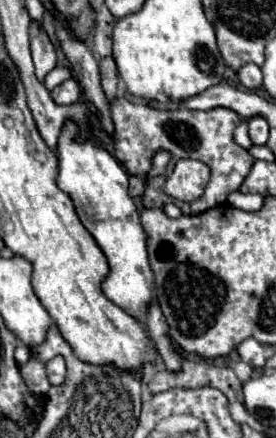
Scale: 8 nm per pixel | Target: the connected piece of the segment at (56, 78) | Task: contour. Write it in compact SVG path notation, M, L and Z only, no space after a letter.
M55 67L47 77L45 77L45 87L49 87L49 89L53 89L53 87L57 87L57 85L61 85L65 79L69 79L71 77L71 69L69 67Z

